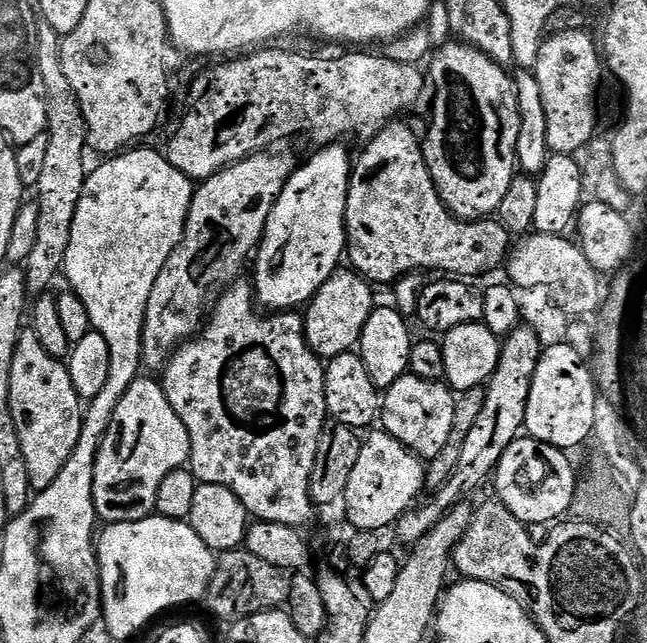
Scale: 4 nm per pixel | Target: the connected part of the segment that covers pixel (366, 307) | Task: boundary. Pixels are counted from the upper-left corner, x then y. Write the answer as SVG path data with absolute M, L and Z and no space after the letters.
M338 270L308 301L304 317L304 337L321 358L351 352L360 343L360 335L374 307L373 285L355 270Z

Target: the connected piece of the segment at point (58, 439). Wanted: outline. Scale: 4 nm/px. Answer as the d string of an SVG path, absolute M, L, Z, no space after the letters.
M31 330L20 333L20 341L16 344L14 362L10 366L10 414L14 420L14 430L18 434L18 446L22 448L22 458L28 475L28 486L33 493L46 490L54 478L58 478L58 470L66 466L66 458L78 444L78 434L82 428L82 401L70 382L68 365L63 359L46 354L42 350L42 342Z

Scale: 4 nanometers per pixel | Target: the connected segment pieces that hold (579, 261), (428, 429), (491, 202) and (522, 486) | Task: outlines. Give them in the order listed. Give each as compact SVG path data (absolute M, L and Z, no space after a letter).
M548 232L532 235L521 235L511 245L506 261L507 279L513 285L545 297L550 307L564 311L569 318L584 318L587 312L595 313L606 292L603 287L600 289L601 273L587 261L579 243L572 241L571 244L566 237L551 236Z
M406 374L383 393L378 420L383 431L391 434L402 446L409 448L415 456L427 462L441 452L442 446L446 446L446 441L450 438L456 401L453 389L449 388L447 383L423 380Z
M451 43L437 47L426 64L426 92L429 97L432 95L432 105L428 108L428 129L422 132L424 161L449 212L461 220L483 220L498 212L502 198L518 175L515 147L520 114L516 88L513 77L508 77L501 65L486 58L477 48Z
M517 438L506 450L506 454L502 454L502 458L498 462L494 473L494 484L496 480L496 492L499 503L504 504L510 509L514 518L518 518L525 526L531 524L548 524L559 521L566 517L571 499L574 498L574 490L578 474L570 468L569 462L564 457L561 449L544 444L540 440L531 438Z

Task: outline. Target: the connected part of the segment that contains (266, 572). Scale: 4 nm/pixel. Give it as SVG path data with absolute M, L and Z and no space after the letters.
M245 550L221 552L216 557L216 569L204 591L202 604L208 607L208 612L220 622L233 622L244 619L259 612L275 609L285 599L286 580L282 572L252 553Z

